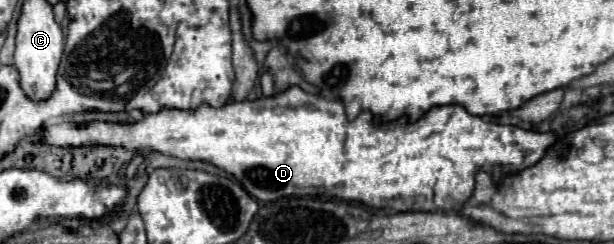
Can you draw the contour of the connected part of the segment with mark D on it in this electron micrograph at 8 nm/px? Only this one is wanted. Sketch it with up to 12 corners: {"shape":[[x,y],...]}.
{"shape":[[290,87],[48,143],[202,159],[260,201],[458,211],[560,137]]}

